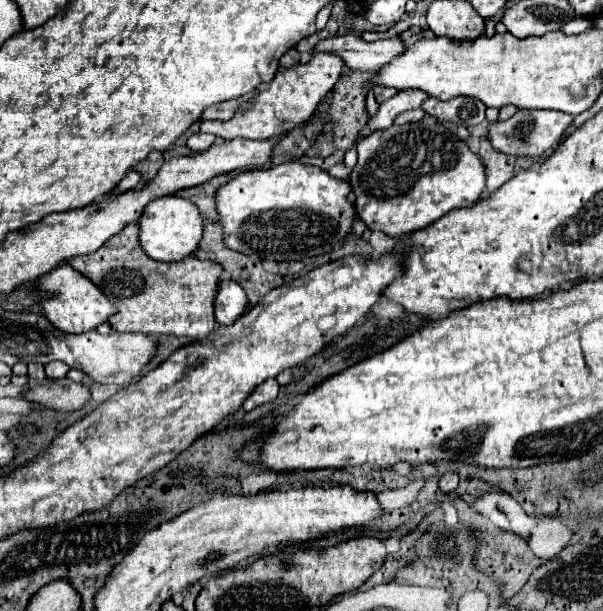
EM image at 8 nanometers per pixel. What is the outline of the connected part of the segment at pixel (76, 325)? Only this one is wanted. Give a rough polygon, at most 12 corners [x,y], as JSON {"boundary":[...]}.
{"boundary":[[69,264],[35,282],[45,318],[67,334],[95,330],[113,302]]}

